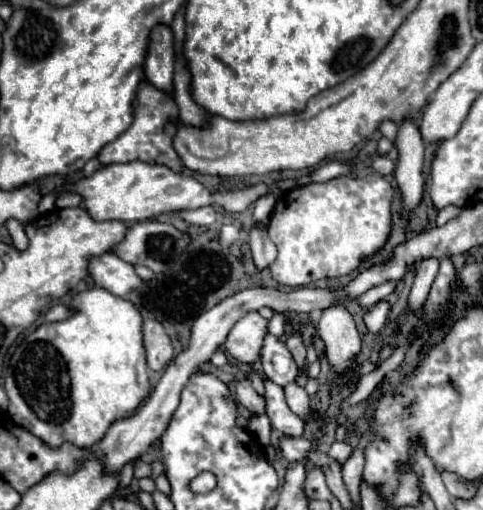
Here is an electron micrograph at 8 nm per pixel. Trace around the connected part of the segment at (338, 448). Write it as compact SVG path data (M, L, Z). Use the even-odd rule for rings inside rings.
M334 441L332 447L330 447L330 451L328 451L328 457L334 459L338 465L344 465L350 455L352 455L352 445L340 443L340 441Z

